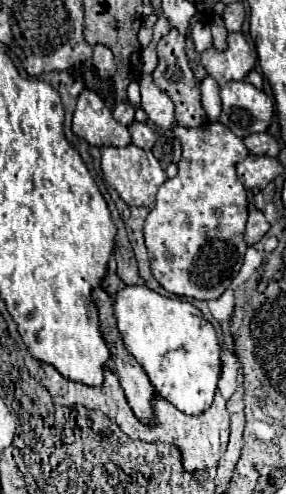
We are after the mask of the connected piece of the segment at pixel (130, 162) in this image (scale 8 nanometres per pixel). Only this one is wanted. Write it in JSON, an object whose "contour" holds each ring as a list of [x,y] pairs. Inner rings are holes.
{"contour":[[[129,144],[129,146],[123,146],[123,148],[107,146],[107,148],[103,148],[101,154],[103,154],[101,156],[103,176],[105,176],[107,184],[117,190],[121,200],[127,206],[147,206],[147,208],[153,208],[157,188],[167,180],[167,174],[161,168],[159,160],[151,152],[141,150],[135,144]]]}

